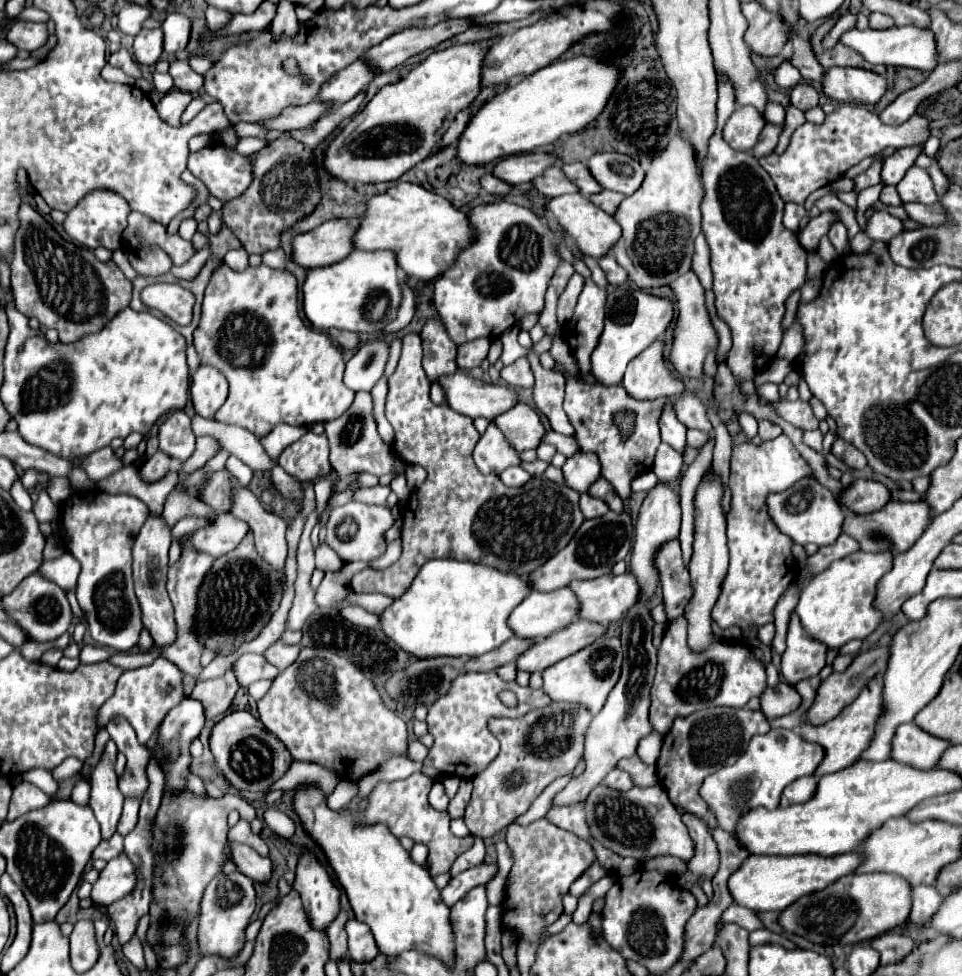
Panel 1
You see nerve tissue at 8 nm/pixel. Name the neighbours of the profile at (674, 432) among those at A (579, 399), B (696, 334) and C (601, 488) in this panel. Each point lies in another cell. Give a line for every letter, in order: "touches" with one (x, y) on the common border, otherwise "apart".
A: touches (660, 419)
B: apart
C: apart

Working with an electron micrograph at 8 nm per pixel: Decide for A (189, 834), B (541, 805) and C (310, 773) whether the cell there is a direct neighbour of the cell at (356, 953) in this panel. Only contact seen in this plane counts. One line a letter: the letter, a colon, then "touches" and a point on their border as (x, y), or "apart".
A: apart
B: apart
C: apart

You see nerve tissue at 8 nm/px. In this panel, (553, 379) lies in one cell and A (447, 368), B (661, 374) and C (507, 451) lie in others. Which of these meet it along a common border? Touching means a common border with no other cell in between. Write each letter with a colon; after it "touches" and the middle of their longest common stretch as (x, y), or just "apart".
A: apart
B: apart
C: apart

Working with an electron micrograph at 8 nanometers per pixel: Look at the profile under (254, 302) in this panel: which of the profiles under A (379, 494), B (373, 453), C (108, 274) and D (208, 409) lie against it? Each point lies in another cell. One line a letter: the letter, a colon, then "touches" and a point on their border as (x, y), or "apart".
A: apart
B: touches (343, 412)
C: apart
D: touches (225, 379)

